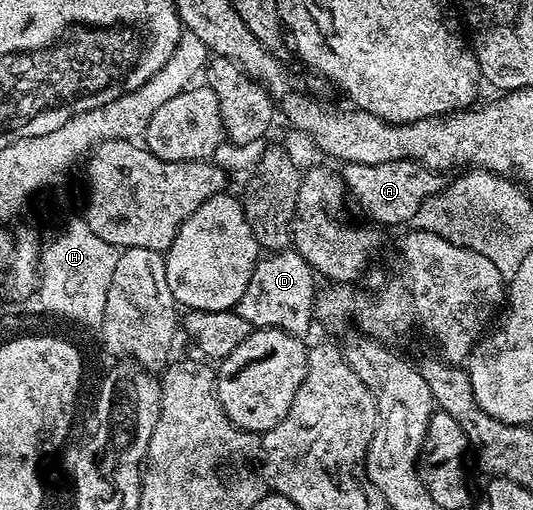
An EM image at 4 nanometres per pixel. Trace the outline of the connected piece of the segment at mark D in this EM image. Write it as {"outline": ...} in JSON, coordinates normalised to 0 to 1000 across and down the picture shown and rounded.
{"outline":[[[552,486],[495,496],[478,516],[475,533],[467,541],[467,557],[460,557],[460,573],[437,606],[454,625],[463,627],[473,643],[533,647],[537,655],[576,659],[583,647],[583,631],[587,633],[591,624],[591,578],[595,575],[591,551],[595,551],[591,531]]]}

